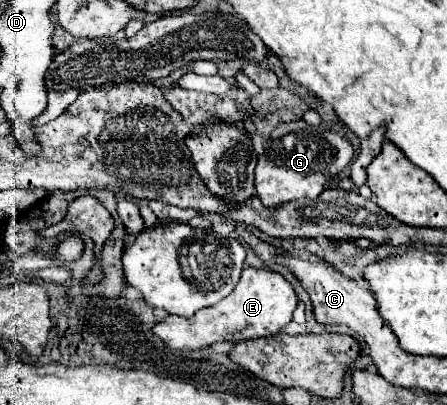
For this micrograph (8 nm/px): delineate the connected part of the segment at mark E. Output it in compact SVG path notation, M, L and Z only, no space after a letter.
M244 267L242 277L236 285L236 289L218 301L212 307L198 309L194 317L178 317L168 315L164 321L154 325L154 335L166 343L170 349L204 349L218 341L234 339L236 333L242 331L242 341L246 339L258 339L278 333L284 325L292 321L292 313L296 309L296 293L292 285L276 271L270 271L266 267Z

